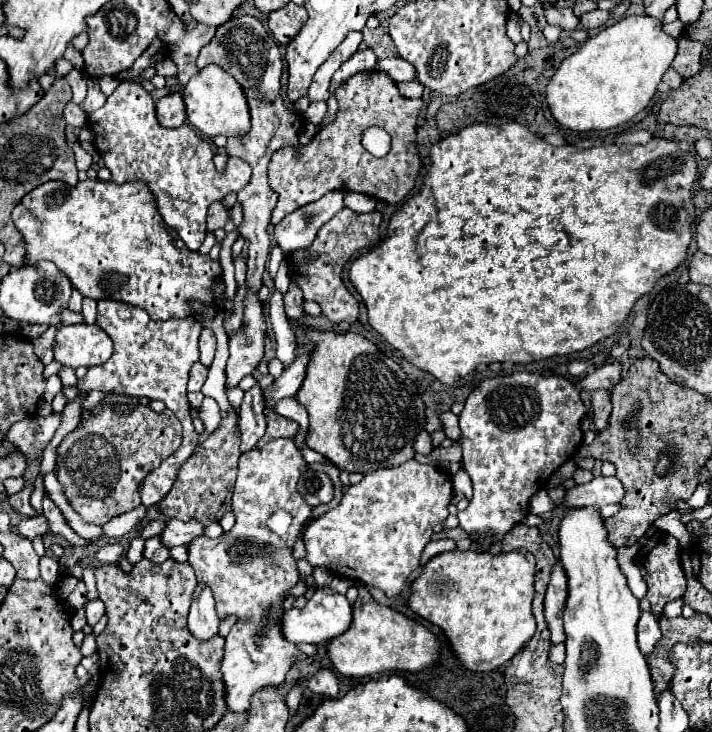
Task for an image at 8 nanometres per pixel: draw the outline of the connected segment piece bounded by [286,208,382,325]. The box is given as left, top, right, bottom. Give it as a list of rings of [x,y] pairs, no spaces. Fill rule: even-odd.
[[[344,208],[340,214],[336,214],[328,224],[324,224],[312,246],[304,250],[296,250],[286,254],[288,264],[288,276],[290,280],[298,284],[298,288],[304,292],[304,300],[314,300],[320,304],[322,314],[333,323],[348,322],[350,325],[358,320],[360,306],[358,300],[350,294],[350,290],[344,286],[342,270],[344,264],[352,258],[352,254],[366,249],[371,249],[380,244],[380,224],[382,214],[380,212],[368,212],[368,214],[356,214],[350,208]]]

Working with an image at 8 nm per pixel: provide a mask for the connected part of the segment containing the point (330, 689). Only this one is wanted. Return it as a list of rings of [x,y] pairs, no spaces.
[[[320,668],[308,682],[308,688],[316,694],[324,694],[328,698],[338,696],[338,676],[332,668]]]

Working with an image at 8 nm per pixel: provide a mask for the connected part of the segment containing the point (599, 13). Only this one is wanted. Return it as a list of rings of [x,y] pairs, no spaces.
[[[592,10],[592,12],[586,12],[586,14],[580,16],[580,24],[586,30],[596,30],[596,28],[606,26],[608,18],[610,18],[608,12],[604,12],[604,10]]]

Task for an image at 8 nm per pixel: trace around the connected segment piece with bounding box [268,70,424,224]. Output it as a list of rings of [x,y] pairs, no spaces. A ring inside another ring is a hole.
[[[376,70],[352,76],[338,88],[336,100],[340,110],[332,126],[322,128],[306,146],[286,146],[272,154],[268,180],[278,194],[276,208],[272,210],[272,224],[278,224],[286,214],[334,190],[362,192],[388,204],[400,204],[412,192],[422,168],[422,158],[416,148],[416,124],[424,102],[404,98],[396,82],[388,74]],[[372,126],[384,128],[392,136],[392,148],[384,158],[372,156],[362,146],[362,134]]]

